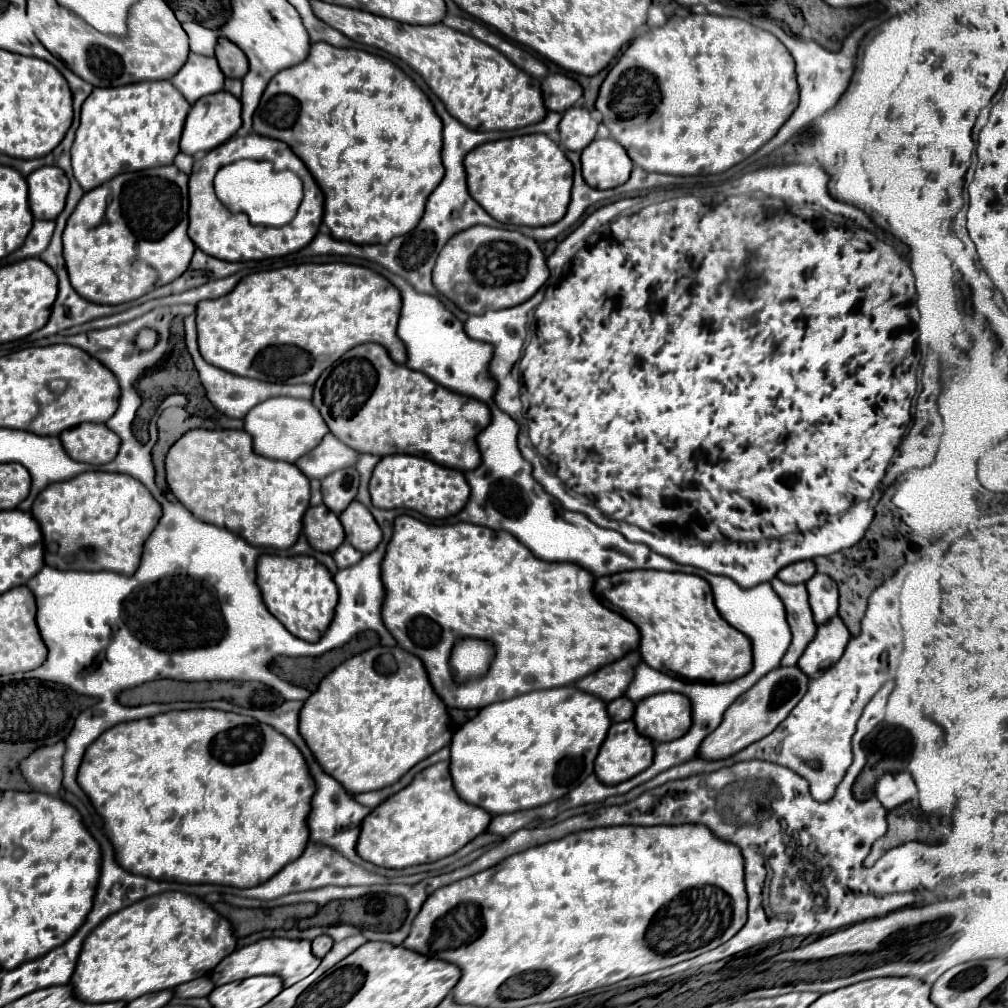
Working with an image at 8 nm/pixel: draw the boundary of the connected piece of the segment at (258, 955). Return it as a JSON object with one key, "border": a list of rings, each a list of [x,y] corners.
{"border":[[[269,937],[259,939],[251,945],[245,945],[241,949],[235,949],[231,955],[227,955],[211,973],[209,979],[215,985],[225,985],[231,981],[241,981],[253,975],[277,975],[283,979],[285,987],[295,985],[297,981],[305,979],[313,969],[317,969],[319,959],[311,953],[311,941],[307,939],[281,939],[281,937]]]}

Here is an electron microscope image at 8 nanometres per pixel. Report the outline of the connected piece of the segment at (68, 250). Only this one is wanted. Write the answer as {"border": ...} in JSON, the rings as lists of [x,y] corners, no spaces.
{"border":[[[167,165],[121,173],[81,197],[63,231],[63,257],[71,285],[83,299],[103,305],[127,303],[185,273],[195,251],[193,241],[187,237],[187,181],[185,173],[175,165]]]}

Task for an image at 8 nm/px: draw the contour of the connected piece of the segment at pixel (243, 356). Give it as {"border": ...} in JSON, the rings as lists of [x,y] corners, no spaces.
{"border":[[[301,263],[281,269],[259,271],[245,275],[237,287],[211,301],[197,303],[197,345],[201,357],[233,375],[259,379],[267,383],[307,383],[313,385],[317,377],[333,365],[345,351],[361,343],[381,343],[395,363],[405,363],[407,353],[403,341],[397,337],[397,319],[401,311],[399,291],[379,273],[347,263]]]}

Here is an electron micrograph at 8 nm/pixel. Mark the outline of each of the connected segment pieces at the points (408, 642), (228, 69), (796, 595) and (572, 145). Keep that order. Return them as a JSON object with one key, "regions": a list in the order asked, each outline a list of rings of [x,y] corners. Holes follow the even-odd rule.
{"regions":[[[[399,515],[393,521],[393,537],[383,557],[381,581],[385,599],[381,619],[399,647],[423,661],[433,691],[447,707],[481,709],[533,689],[571,685],[605,663],[613,663],[613,659],[621,659],[637,649],[637,627],[595,599],[593,579],[589,571],[573,563],[547,563],[533,557],[507,531],[493,531],[471,523],[427,525],[415,517]],[[467,637],[489,641],[495,647],[495,655],[483,677],[459,685],[453,679],[449,657],[455,643]]],[[[219,39],[217,47],[215,47],[215,57],[227,79],[243,79],[243,75],[247,73],[247,57],[231,41]]],[[[773,579],[771,585],[785,605],[787,623],[793,633],[793,641],[791,641],[785,657],[781,659],[781,667],[793,667],[817,631],[817,627],[813,623],[811,607],[807,603],[807,589],[805,589],[805,585],[787,585],[779,579]]],[[[569,107],[559,123],[559,143],[567,151],[583,151],[597,133],[597,121],[585,107]]]]}

